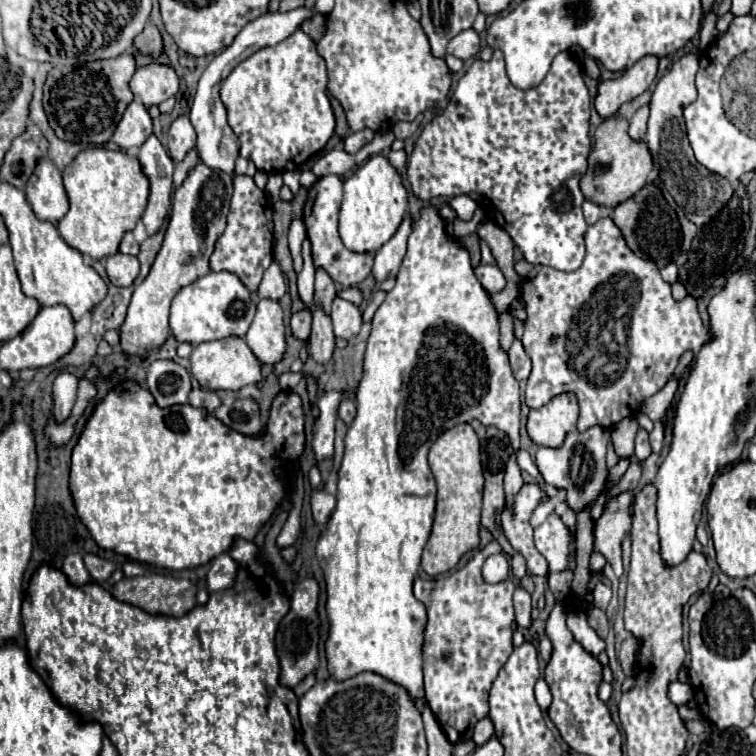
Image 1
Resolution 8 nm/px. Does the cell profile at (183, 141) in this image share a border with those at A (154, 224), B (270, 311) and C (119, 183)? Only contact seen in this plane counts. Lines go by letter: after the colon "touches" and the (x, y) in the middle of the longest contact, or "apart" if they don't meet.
A: touches (168, 154)
B: apart
C: apart

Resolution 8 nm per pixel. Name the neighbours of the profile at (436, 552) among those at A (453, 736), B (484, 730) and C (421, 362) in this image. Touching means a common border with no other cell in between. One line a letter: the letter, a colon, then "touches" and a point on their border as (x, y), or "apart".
A: touches (439, 575)
B: apart
C: touches (434, 506)

